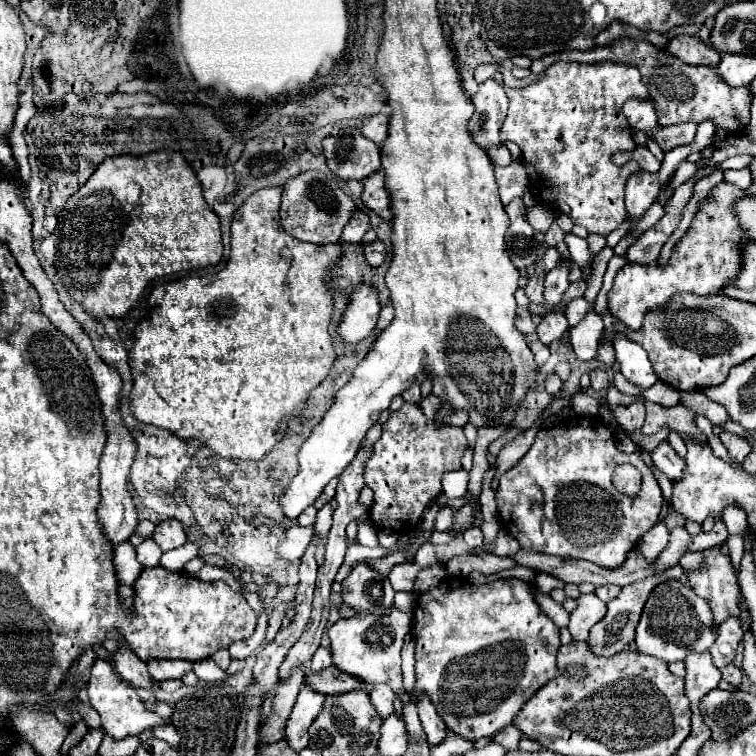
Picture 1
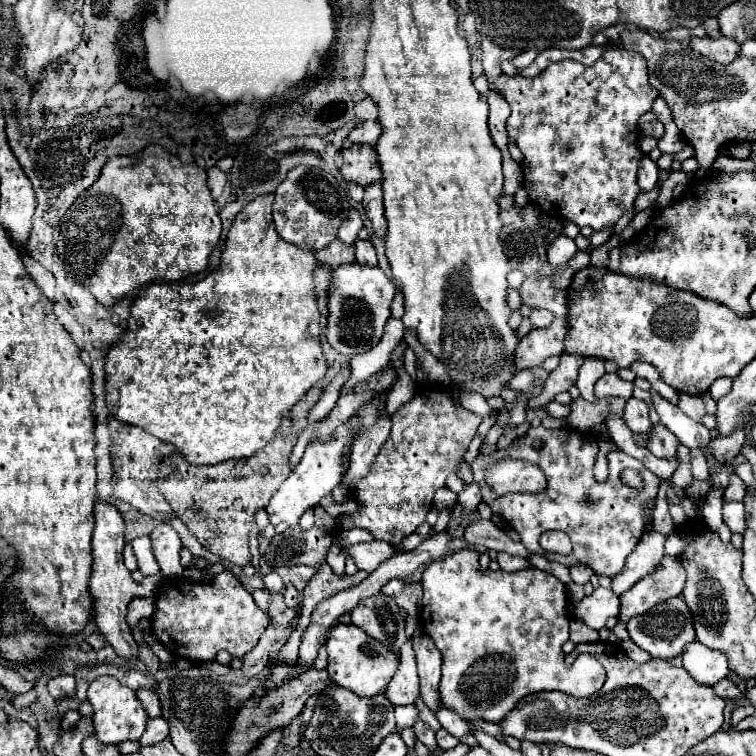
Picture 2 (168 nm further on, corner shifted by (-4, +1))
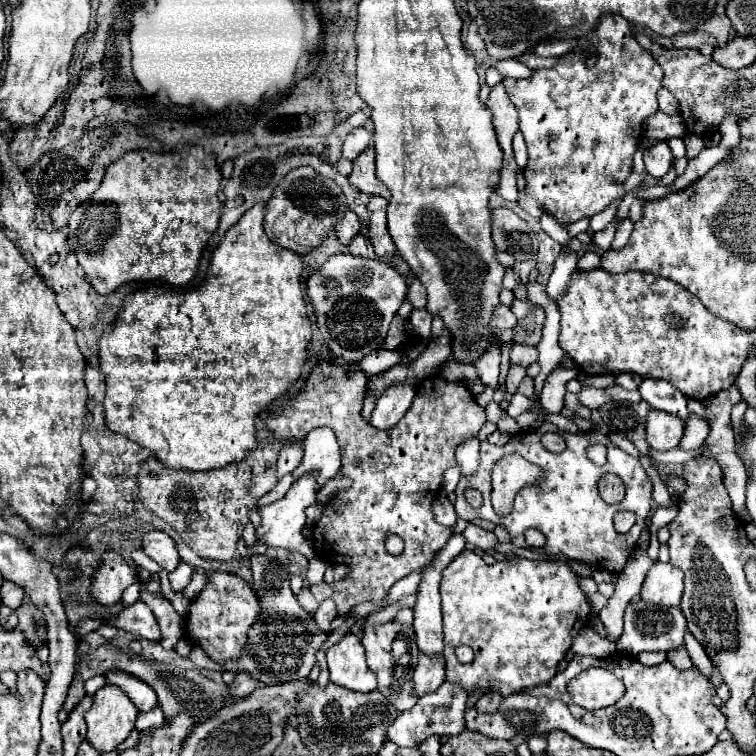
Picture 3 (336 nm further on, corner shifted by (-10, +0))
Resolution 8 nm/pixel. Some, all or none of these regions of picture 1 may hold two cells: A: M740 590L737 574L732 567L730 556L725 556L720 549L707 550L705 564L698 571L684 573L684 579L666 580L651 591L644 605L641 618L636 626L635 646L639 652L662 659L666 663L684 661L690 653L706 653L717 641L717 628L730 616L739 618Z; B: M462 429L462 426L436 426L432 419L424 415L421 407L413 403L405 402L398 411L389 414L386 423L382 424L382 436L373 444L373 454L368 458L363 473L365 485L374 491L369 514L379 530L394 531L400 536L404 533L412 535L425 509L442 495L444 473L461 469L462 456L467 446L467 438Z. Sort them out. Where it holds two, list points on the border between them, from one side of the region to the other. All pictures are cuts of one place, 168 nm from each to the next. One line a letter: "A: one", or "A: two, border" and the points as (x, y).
A: two, border (684, 579), (709, 605), (713, 614), (713, 623), (717, 627)
B: one

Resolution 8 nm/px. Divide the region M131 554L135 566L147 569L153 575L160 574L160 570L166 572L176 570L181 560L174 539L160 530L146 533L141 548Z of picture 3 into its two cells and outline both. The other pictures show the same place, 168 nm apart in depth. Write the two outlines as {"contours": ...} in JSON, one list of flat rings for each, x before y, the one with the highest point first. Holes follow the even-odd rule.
{"contours":[[[153,530,146,533,141,550,166,572,176,570,181,560,174,539,164,531]],[[141,548,134,550,132,553,132,561,134,562,135,566,147,569,153,575,160,574,161,567,158,563,155,563]]]}

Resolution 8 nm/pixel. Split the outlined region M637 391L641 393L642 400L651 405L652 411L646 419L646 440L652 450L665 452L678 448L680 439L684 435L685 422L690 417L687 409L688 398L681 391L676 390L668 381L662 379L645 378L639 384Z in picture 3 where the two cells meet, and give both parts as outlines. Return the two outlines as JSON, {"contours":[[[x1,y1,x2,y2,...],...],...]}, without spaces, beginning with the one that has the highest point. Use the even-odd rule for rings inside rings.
{"contours":[[[645,378,639,384,637,391,641,393,642,400,648,402,653,410,676,415,676,418,680,418,683,422,688,421,690,417,687,409,688,398,668,381]],[[650,411,645,425,646,440,652,450,665,452,678,448,684,435,685,422,662,411]]]}

